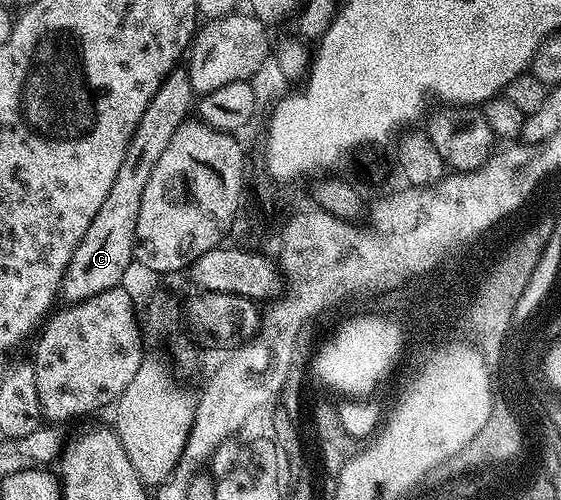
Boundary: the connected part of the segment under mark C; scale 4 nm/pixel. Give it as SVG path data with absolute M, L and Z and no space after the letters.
M174 68L163 80L159 92L147 104L147 112L143 112L143 120L139 120L139 128L131 136L127 144L127 152L123 156L123 164L119 164L119 173L111 184L111 192L103 202L103 208L95 214L91 228L83 234L61 282L61 294L66 303L82 302L91 296L99 296L99 292L107 292L111 288L122 285L126 280L125 273L129 265L134 265L133 249L135 248L135 224L139 224L139 204L143 204L143 192L147 189L147 180L151 180L151 171L159 164L159 156L171 144L171 136L179 132L179 128L190 117L195 106L195 95L191 88L189 71L185 68Z

